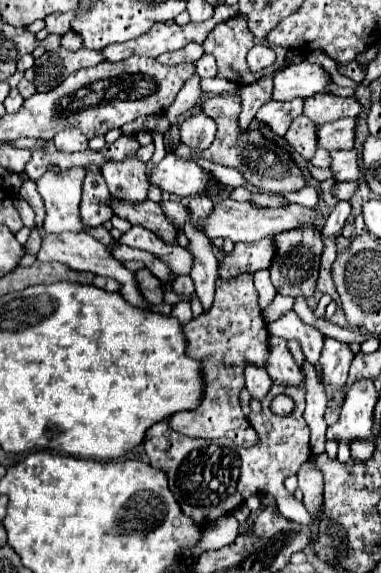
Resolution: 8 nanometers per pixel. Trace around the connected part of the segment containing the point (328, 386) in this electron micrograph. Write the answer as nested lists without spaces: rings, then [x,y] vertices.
[[[324,337],[324,347],[320,355],[320,367],[322,367],[322,385],[324,393],[328,397],[326,405],[326,425],[334,425],[340,417],[340,407],[344,399],[344,387],[348,379],[348,369],[354,359],[354,353],[350,351],[348,343],[340,343],[336,339]]]

